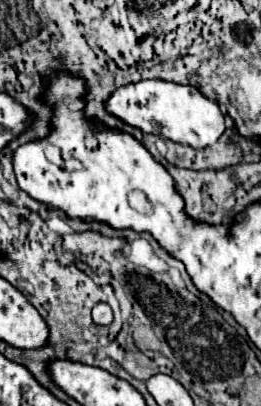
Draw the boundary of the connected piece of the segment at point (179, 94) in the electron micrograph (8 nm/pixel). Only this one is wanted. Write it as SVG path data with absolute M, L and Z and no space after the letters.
M142 80L136 84L126 84L108 98L106 108L110 114L122 118L130 126L140 128L142 132L156 136L162 134L172 142L192 148L212 146L226 130L224 114L216 102L208 100L192 86L182 86L166 80Z

